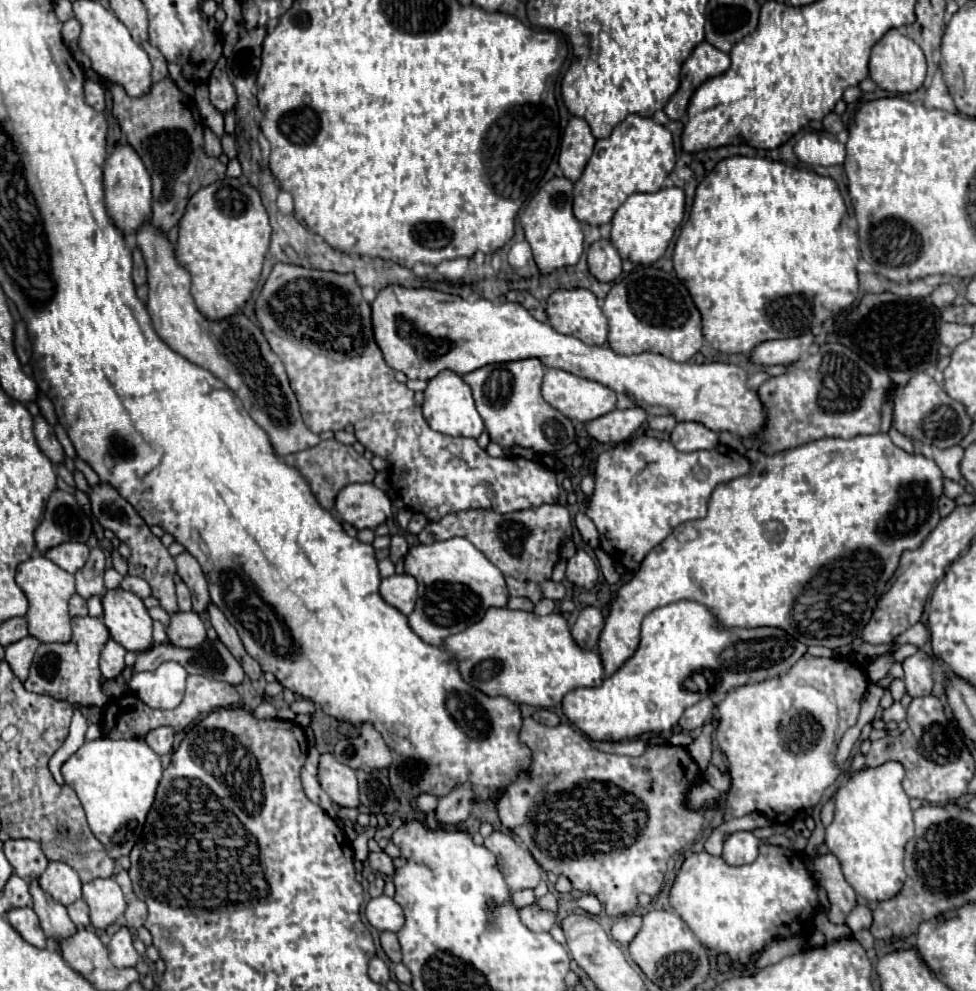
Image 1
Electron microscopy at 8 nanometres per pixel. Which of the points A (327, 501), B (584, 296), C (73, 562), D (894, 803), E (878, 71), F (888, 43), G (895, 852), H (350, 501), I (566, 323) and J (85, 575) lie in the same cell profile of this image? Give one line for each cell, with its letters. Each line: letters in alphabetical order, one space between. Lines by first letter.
A
B I
C
D G
E F
H
J

